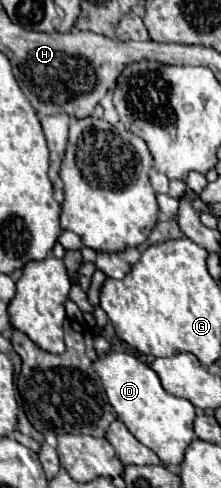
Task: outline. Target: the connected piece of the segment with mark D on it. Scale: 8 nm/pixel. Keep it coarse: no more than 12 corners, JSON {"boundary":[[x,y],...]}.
{"boundary":[[129,353],[93,361],[111,407],[165,465],[195,439],[195,407]]}

